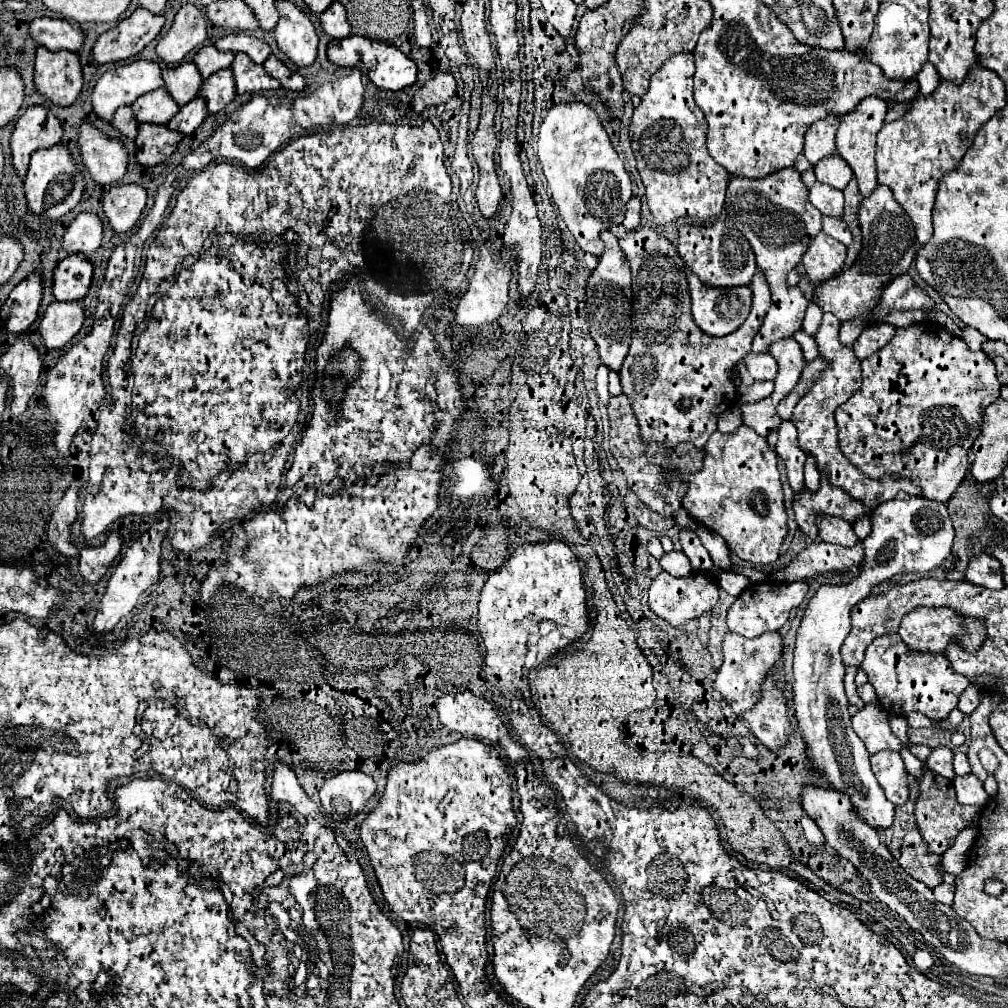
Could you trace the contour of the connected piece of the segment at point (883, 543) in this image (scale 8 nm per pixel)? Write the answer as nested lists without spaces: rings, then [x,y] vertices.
[[[906,492],[896,494],[894,500],[884,502],[872,512],[872,532],[862,540],[864,560],[860,566],[860,572],[856,578],[852,578],[848,584],[822,584],[814,596],[808,602],[806,614],[800,622],[798,636],[796,636],[796,650],[794,650],[794,682],[792,682],[792,694],[794,694],[794,712],[798,720],[798,734],[802,736],[806,744],[806,768],[820,774],[830,788],[844,792],[850,796],[854,814],[858,812],[858,818],[864,818],[870,828],[874,830],[886,830],[894,822],[894,804],[886,800],[884,790],[876,782],[872,770],[870,770],[870,754],[866,746],[862,746],[860,738],[854,734],[850,726],[850,714],[848,714],[848,698],[844,692],[844,674],[846,668],[842,666],[840,646],[846,640],[850,632],[850,610],[856,606],[856,602],[862,602],[866,596],[870,596],[872,588],[880,582],[892,578],[894,574],[902,572],[930,572],[936,566],[940,566],[946,556],[950,554],[952,540],[954,540],[954,528],[950,514],[946,510],[946,504],[910,496]]]

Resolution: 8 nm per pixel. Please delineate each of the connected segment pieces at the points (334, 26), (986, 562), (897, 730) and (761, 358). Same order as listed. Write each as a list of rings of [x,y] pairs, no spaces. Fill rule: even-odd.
[[[334,2],[322,16],[320,16],[322,28],[332,38],[346,38],[350,34],[350,24],[346,18],[346,10],[340,2]]]
[[[976,554],[970,558],[968,568],[964,572],[964,578],[972,584],[990,588],[990,590],[1000,590],[1004,586],[1002,582],[1002,566],[996,562],[994,556],[990,554]]]
[[[890,716],[890,726],[892,726],[892,732],[902,740],[902,742],[908,742],[908,736],[906,736],[906,730],[908,730],[908,724],[902,716]]]
[[[748,354],[746,370],[754,380],[774,380],[778,372],[778,364],[770,354]]]

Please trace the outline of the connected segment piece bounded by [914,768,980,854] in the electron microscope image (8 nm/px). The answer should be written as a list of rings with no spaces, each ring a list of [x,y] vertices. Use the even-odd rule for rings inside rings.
[[[928,768],[924,770],[924,776],[918,780],[918,784],[920,784],[920,798],[918,798],[918,804],[914,808],[918,830],[920,830],[924,842],[928,844],[928,848],[932,852],[944,854],[952,846],[952,842],[960,834],[960,830],[964,830],[972,822],[978,822],[980,808],[958,804],[952,782],[934,774],[934,772],[930,772]]]

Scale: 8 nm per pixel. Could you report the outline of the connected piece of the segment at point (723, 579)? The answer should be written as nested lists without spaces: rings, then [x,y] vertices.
[[[724,572],[718,576],[718,586],[732,594],[732,596],[740,596],[740,592],[750,584],[748,578],[744,578],[742,574],[732,574],[732,572]]]

